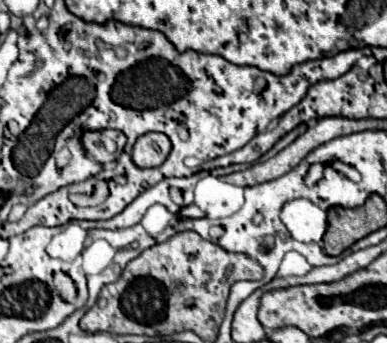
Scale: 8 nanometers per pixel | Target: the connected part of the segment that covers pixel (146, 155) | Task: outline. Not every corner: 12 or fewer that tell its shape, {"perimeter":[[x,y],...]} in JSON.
{"perimeter":[[164,133],[136,139],[132,159],[138,167],[158,167],[172,143]]}

